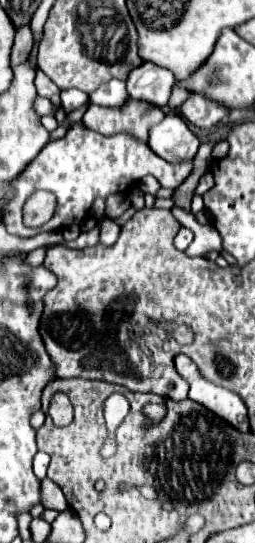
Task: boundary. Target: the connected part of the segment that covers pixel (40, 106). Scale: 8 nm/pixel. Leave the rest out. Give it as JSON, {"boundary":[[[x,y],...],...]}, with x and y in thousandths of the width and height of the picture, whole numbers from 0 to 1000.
{"boundary":[[[149,180],[141,184],[141,206],[157,210],[157,214],[173,214],[173,210],[220,210],[235,203],[235,195],[212,195],[188,180]]]}

